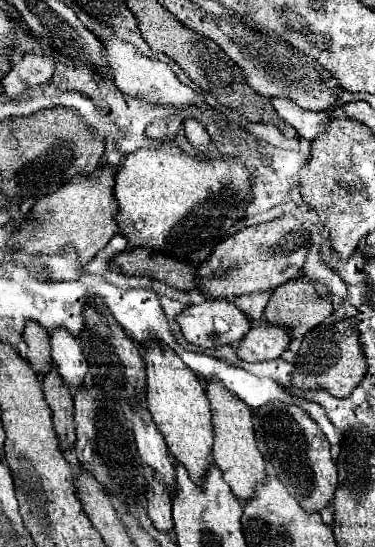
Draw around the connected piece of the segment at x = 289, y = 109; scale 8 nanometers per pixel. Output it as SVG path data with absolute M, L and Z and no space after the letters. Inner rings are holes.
M274 98L272 104L274 104L278 116L284 118L306 140L314 140L314 136L318 136L318 132L324 130L326 122L330 122L330 116L333 113L333 110L308 112L286 98Z

